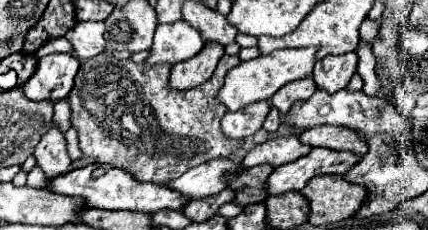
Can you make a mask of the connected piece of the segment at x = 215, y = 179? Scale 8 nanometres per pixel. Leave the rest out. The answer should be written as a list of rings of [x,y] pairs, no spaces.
[[[211,159],[207,163],[201,163],[193,169],[189,169],[185,175],[163,183],[165,187],[181,193],[189,199],[203,199],[209,195],[215,195],[225,189],[225,181],[221,179],[225,173],[239,171],[241,165],[229,161],[229,159]]]

